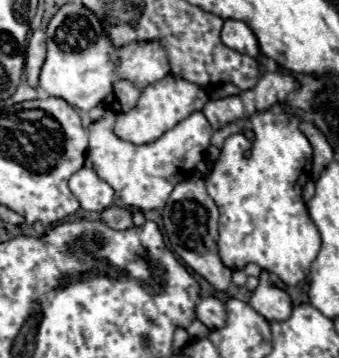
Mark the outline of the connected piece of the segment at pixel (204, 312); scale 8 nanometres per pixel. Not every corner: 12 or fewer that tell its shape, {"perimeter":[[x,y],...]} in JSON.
{"perimeter":[[216,297],[200,299],[196,319],[208,329],[226,323],[226,305]]}

